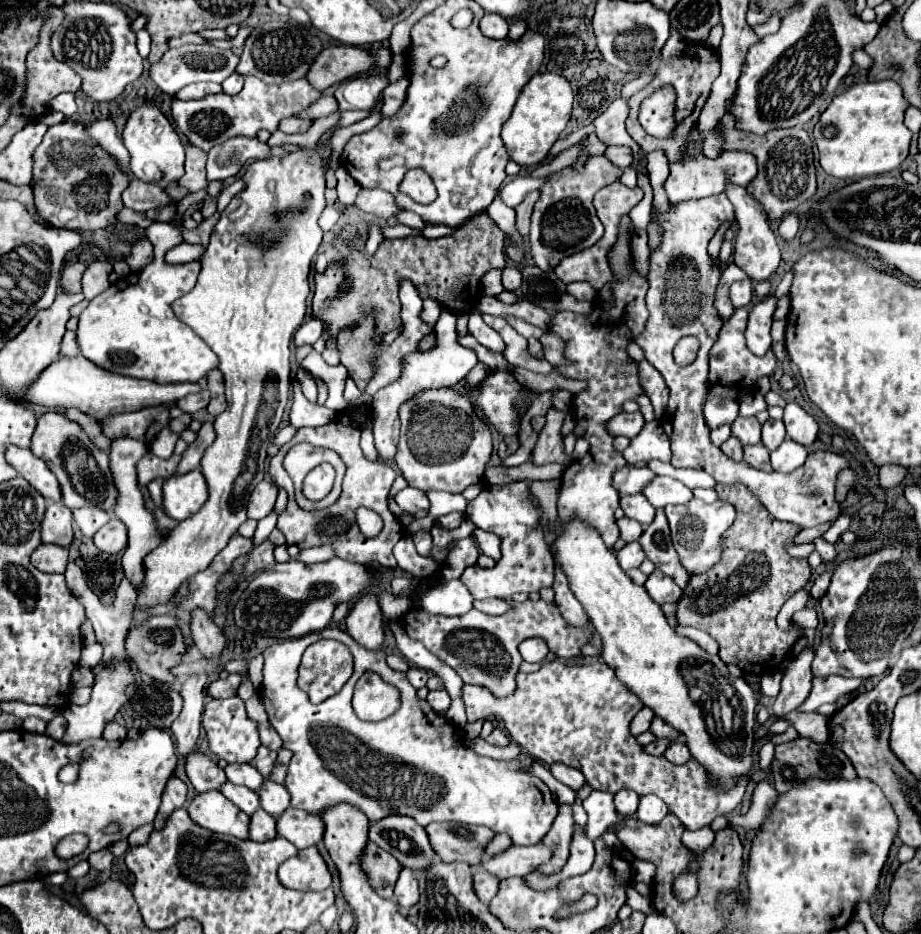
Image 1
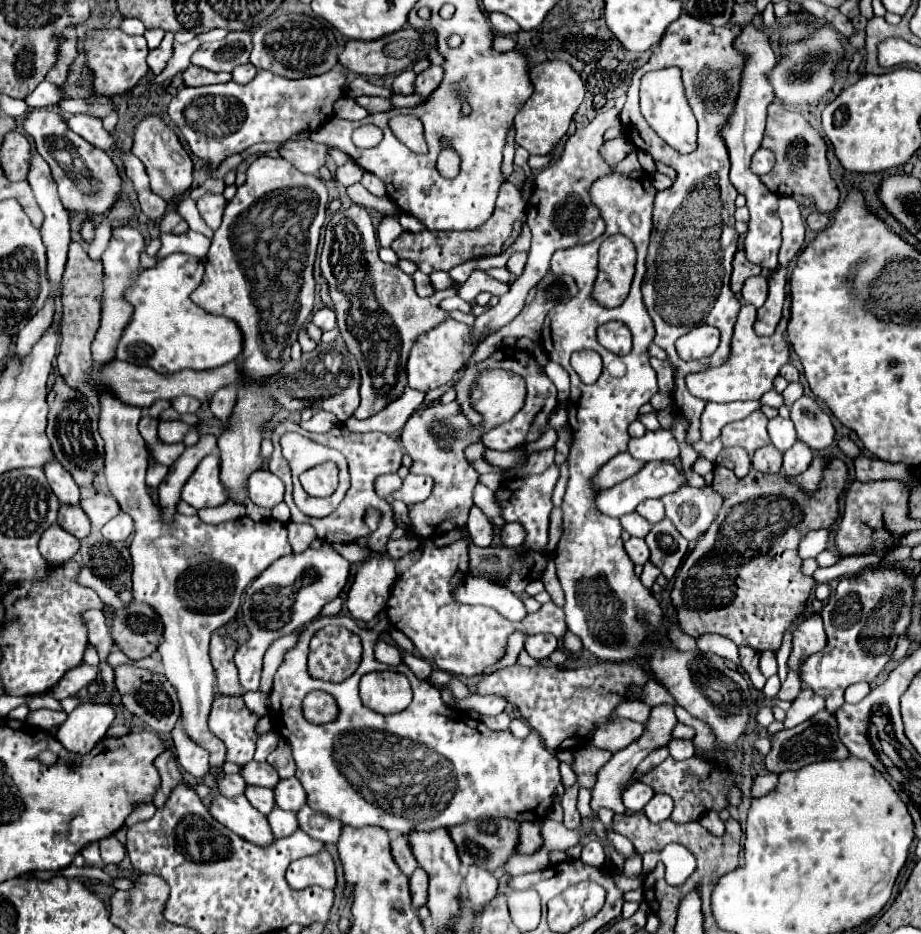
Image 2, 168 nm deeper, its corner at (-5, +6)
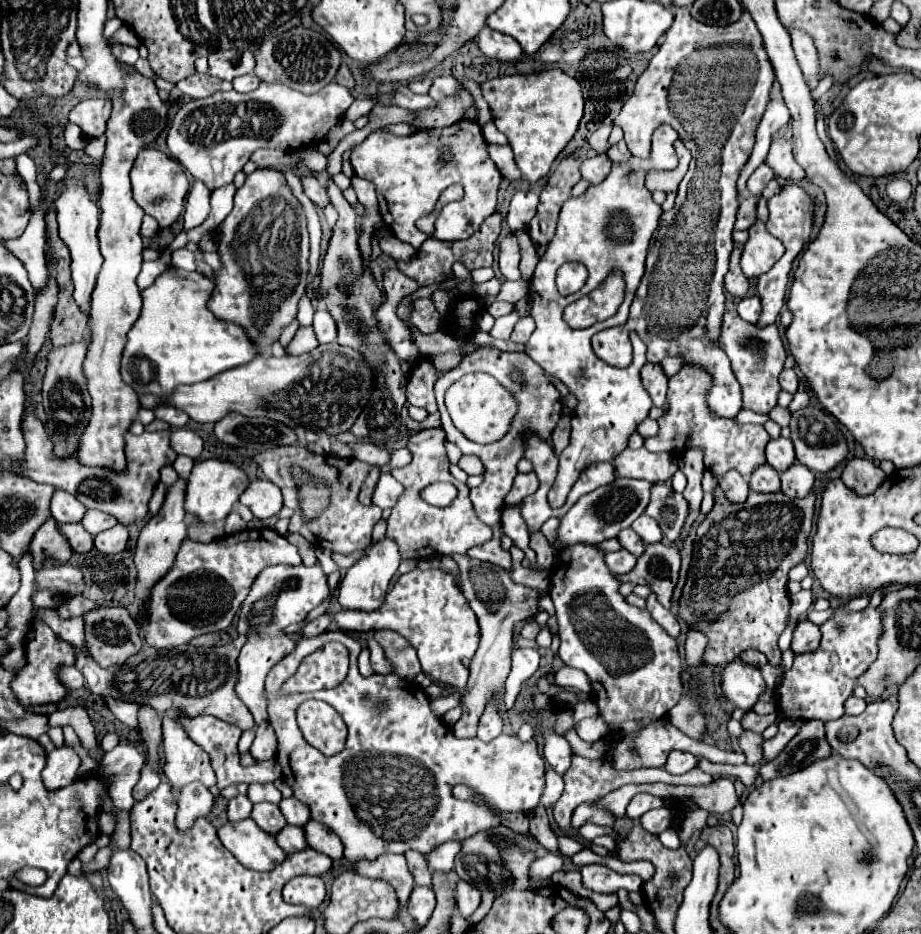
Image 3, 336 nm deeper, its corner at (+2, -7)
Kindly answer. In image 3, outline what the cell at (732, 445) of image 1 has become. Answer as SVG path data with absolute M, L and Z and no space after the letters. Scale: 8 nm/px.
M735 470L719 476L719 486L725 492L725 496L731 502L735 502L735 504L745 502L747 496L749 496L749 484L747 484L747 480L739 472L735 472Z

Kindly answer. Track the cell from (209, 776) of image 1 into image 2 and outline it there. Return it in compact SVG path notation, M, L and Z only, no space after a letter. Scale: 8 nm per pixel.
M236 773L236 775L224 775L222 779L216 779L216 787L224 797L236 797L244 793L244 779Z

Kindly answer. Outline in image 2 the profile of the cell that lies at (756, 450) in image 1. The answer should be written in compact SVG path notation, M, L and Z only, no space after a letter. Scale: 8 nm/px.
M772 445L756 449L752 455L752 467L760 473L778 473L782 469L782 453Z

